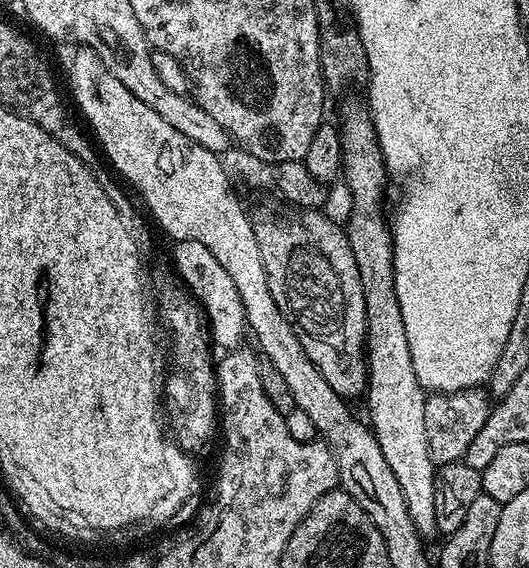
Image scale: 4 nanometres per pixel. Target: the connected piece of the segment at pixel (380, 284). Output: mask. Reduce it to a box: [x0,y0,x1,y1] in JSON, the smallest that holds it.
[339,101,438,539]

